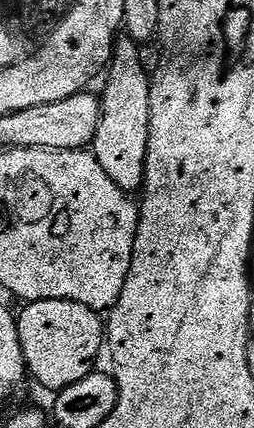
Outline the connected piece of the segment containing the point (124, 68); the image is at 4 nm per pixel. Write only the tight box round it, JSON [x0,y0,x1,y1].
[93,34,152,194]

